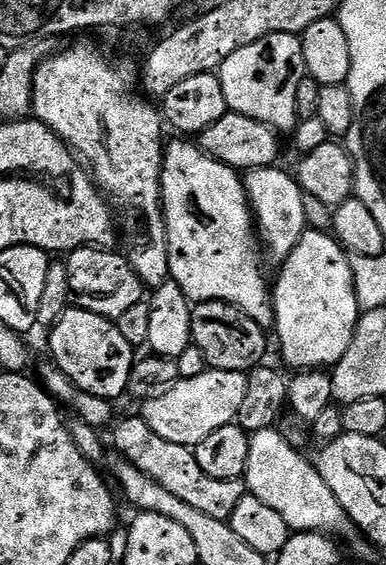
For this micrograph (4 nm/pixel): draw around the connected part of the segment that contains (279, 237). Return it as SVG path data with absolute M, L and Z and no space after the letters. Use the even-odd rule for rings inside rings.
M264 166L258 170L248 171L244 175L245 192L249 197L249 208L263 254L274 264L280 264L291 256L291 248L299 244L299 236L307 229L305 220L305 199L307 197L296 177L277 166Z

